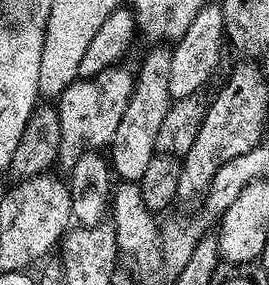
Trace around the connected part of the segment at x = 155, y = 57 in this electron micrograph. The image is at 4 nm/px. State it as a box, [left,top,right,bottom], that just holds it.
[110,45,173,181]

